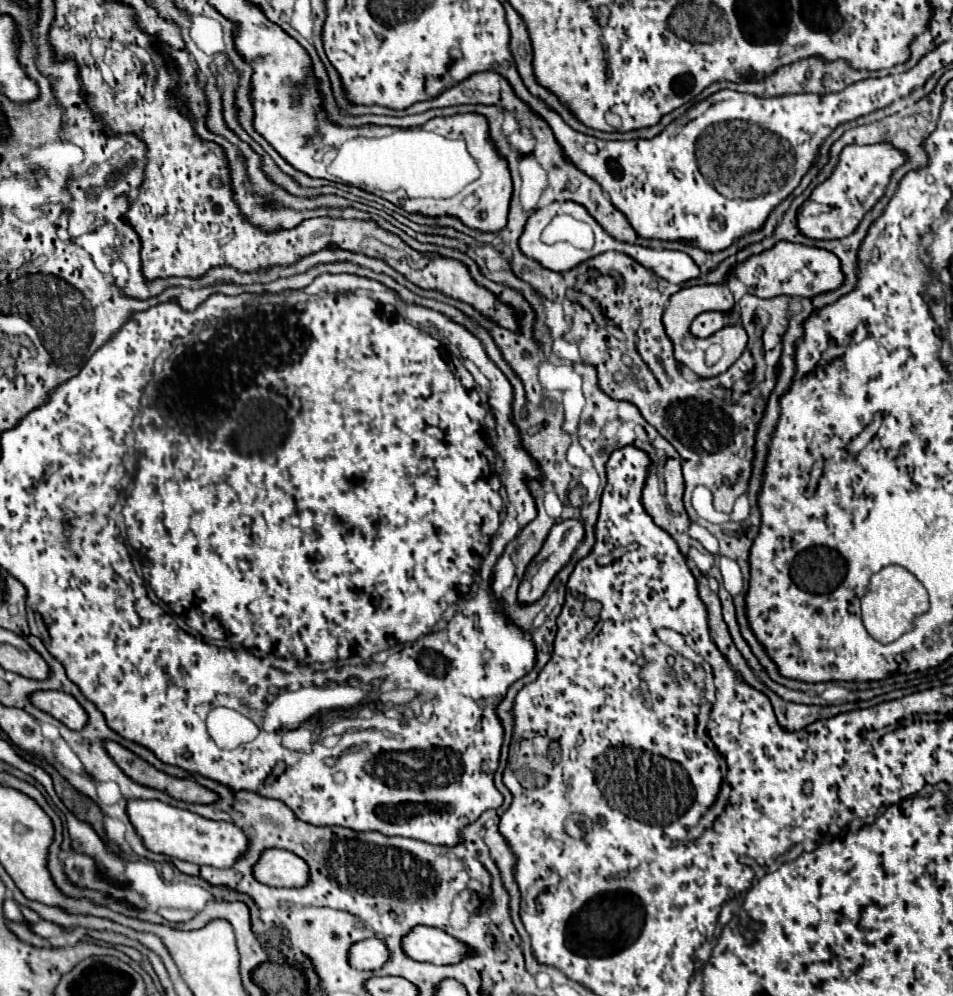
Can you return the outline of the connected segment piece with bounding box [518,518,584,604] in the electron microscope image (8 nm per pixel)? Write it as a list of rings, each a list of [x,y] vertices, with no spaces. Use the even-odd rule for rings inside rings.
[[[582,518],[560,520],[552,526],[546,544],[526,568],[526,576],[518,588],[518,600],[522,604],[536,602],[546,592],[552,578],[568,564],[580,540],[584,540]]]

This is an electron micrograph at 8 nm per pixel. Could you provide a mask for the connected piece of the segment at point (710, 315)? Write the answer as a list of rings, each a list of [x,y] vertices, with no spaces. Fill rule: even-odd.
[[[702,312],[700,316],[694,318],[692,326],[690,326],[690,332],[696,336],[696,338],[708,338],[712,336],[716,330],[720,330],[722,326],[726,324],[734,324],[738,322],[738,314],[734,316],[726,316],[722,312]]]

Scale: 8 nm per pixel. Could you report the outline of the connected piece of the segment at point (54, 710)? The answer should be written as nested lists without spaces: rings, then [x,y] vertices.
[[[56,690],[36,692],[32,696],[32,704],[64,722],[70,730],[82,730],[88,726],[88,714],[84,712],[84,708],[80,708],[78,700],[72,694]]]

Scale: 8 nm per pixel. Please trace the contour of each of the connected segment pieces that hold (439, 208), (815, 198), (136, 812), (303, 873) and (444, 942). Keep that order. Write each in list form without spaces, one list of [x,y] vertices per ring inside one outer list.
[[[454,114],[454,116],[446,116],[446,118],[432,118],[432,124],[436,124],[436,132],[440,132],[442,136],[466,140],[468,150],[478,160],[480,180],[476,180],[476,184],[468,184],[468,188],[464,188],[454,198],[414,198],[414,200],[402,198],[400,206],[406,212],[420,212],[426,216],[440,216],[440,214],[458,216],[466,226],[482,230],[482,232],[496,232],[496,230],[504,228],[504,224],[508,222],[508,208],[510,208],[510,200],[512,200],[512,178],[510,178],[506,158],[498,152],[496,144],[490,140],[486,116]]]
[[[892,144],[846,146],[832,176],[818,188],[814,188],[812,196],[802,204],[798,214],[800,232],[818,240],[832,240],[852,234],[862,222],[862,218],[884,196],[892,172],[904,162],[904,152],[892,148]]]
[[[128,800],[128,816],[152,852],[214,868],[230,868],[248,850],[248,836],[232,822],[218,822],[160,800]]]
[[[266,850],[254,868],[256,880],[268,886],[302,888],[308,884],[308,864],[288,850]]]
[[[416,926],[402,940],[402,946],[410,958],[432,964],[458,964],[464,956],[468,956],[468,952],[472,952],[468,944],[460,944],[460,940],[444,930],[428,926]]]

